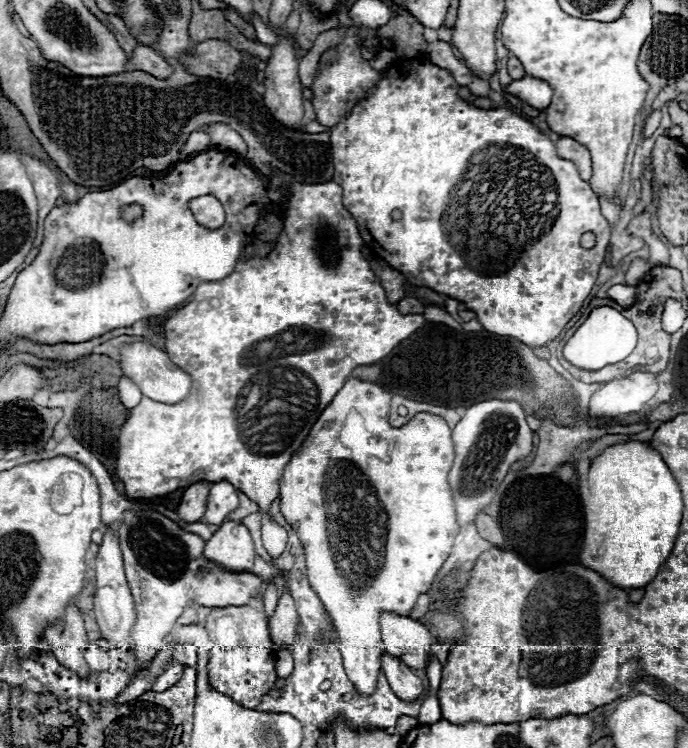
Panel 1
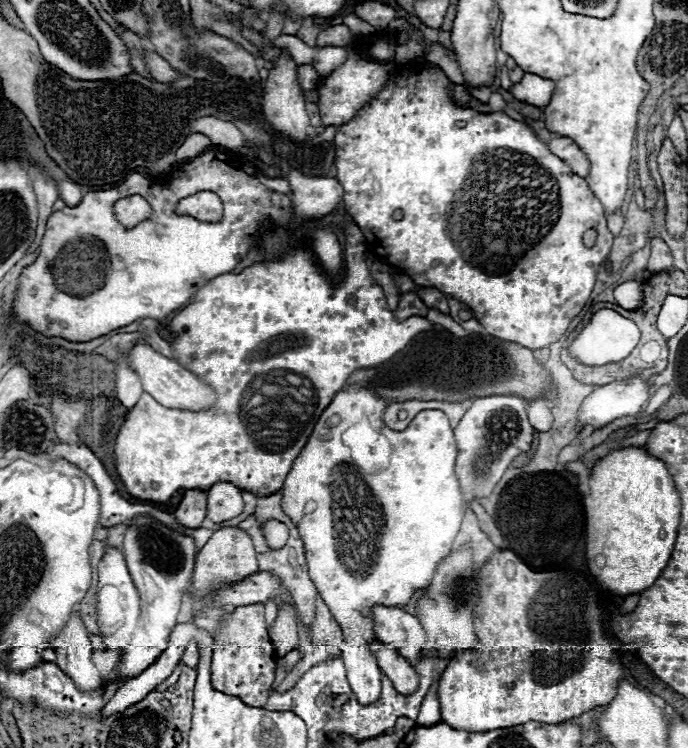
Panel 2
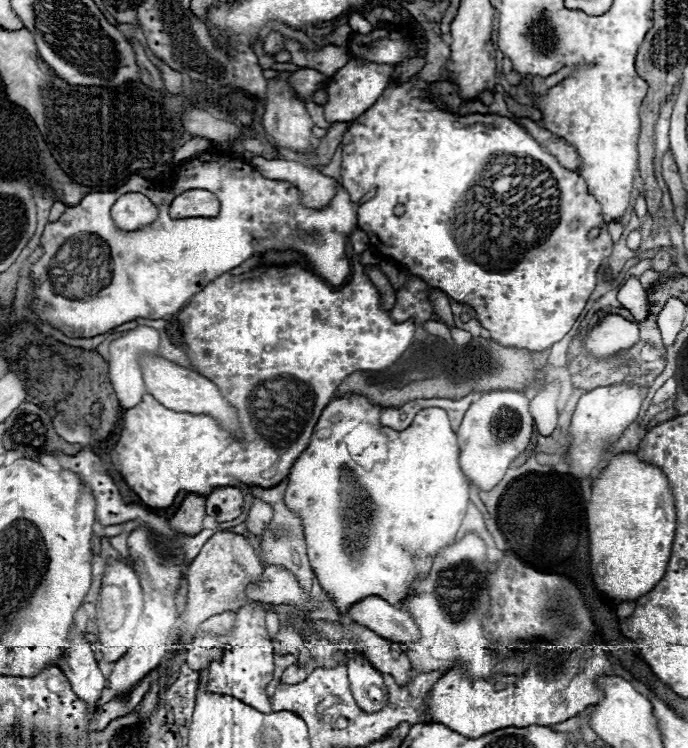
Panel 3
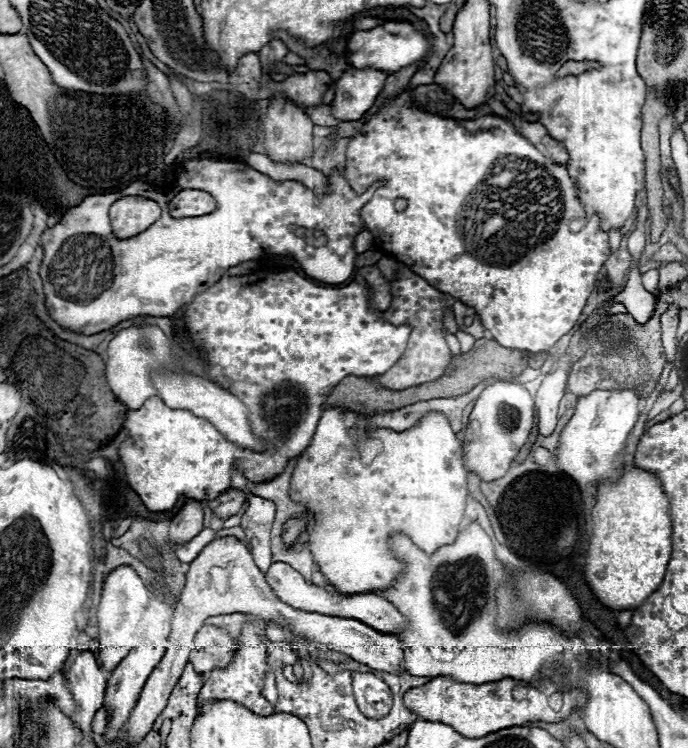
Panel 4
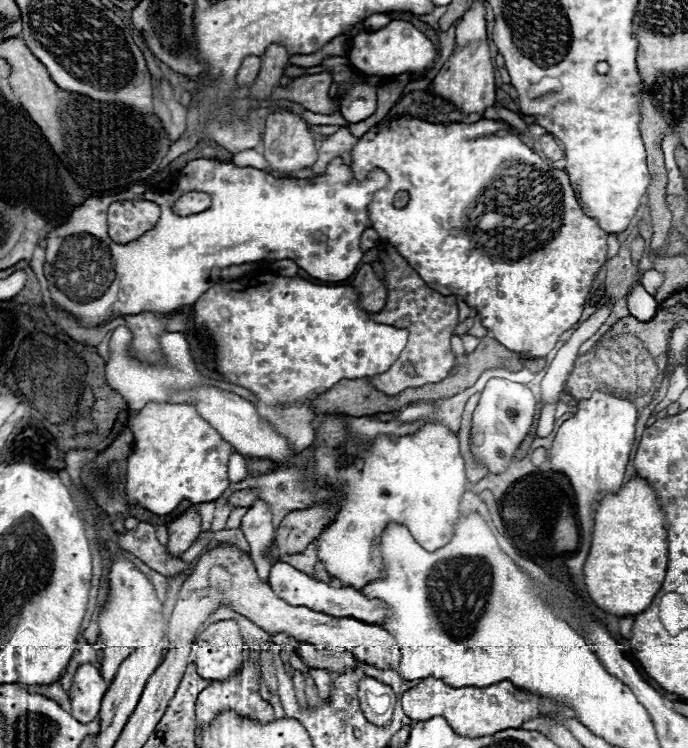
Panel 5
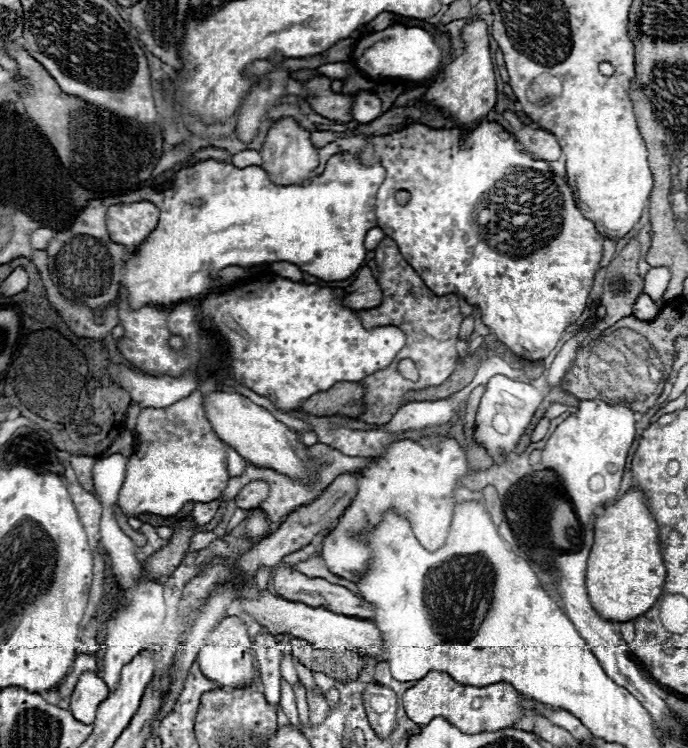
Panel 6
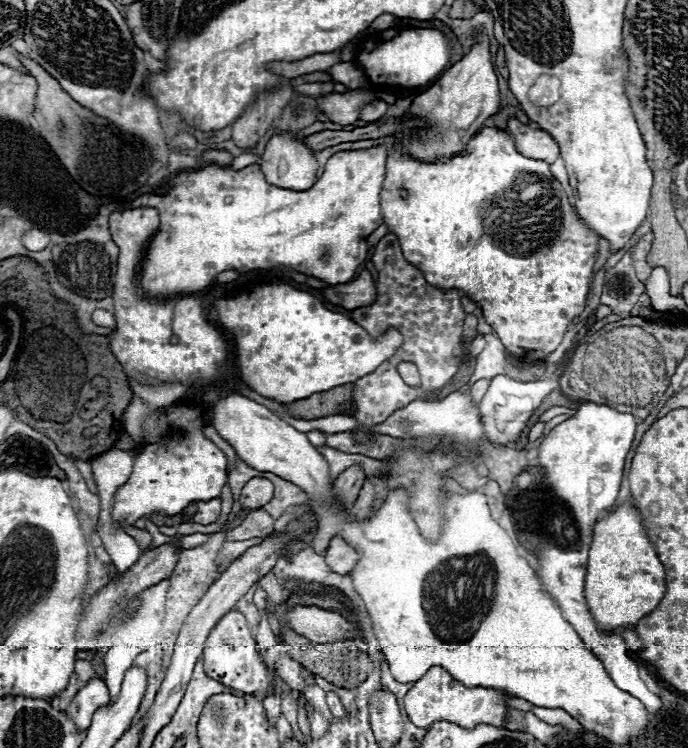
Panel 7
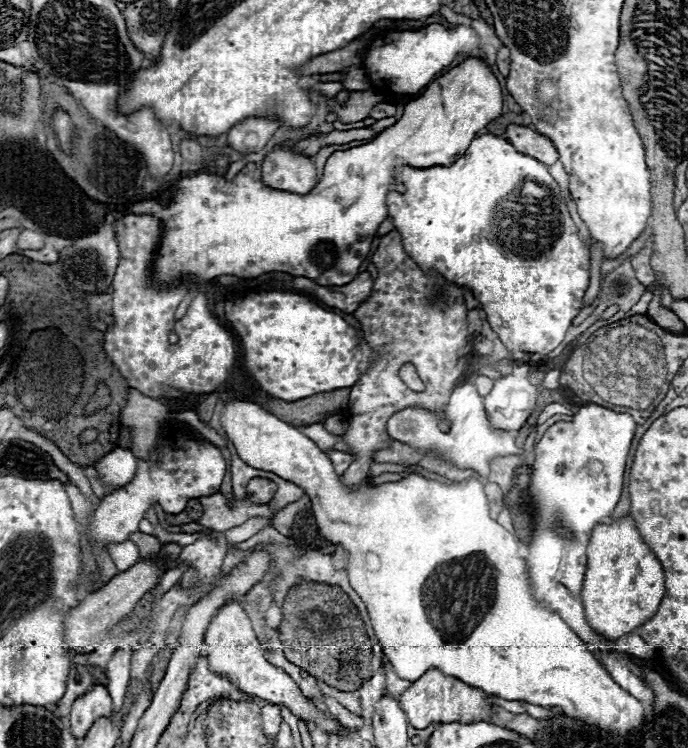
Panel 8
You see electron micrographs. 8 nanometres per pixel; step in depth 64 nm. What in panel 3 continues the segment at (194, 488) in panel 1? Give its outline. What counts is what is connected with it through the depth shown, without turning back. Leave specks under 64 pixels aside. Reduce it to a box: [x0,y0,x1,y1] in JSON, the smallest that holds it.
[170,494,206,534]

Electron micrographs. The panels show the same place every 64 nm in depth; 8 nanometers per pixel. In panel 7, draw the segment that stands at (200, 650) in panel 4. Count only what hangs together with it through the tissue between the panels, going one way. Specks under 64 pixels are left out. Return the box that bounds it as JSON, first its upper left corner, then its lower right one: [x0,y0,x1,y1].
[202,610,274,696]

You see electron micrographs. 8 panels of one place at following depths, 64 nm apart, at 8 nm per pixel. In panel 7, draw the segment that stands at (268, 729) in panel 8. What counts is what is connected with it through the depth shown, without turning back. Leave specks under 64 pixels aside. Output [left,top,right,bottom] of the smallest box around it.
[264,692,280,724]

